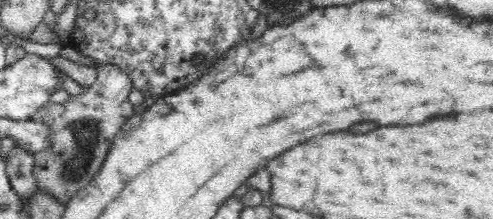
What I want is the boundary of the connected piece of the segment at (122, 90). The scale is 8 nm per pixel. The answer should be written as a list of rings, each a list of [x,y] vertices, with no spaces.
[[[102,64],[96,66],[97,79],[79,95],[70,95],[63,104],[44,103],[35,113],[29,116],[30,121],[47,124],[50,134],[48,148],[43,151],[32,153],[33,155],[33,175],[36,177],[39,190],[47,192],[59,202],[68,202],[69,198],[81,188],[84,188],[99,171],[101,164],[104,164],[105,156],[112,145],[116,134],[120,132],[120,127],[134,116],[134,105],[128,101],[128,95],[133,88],[132,79],[122,72],[120,68]]]

